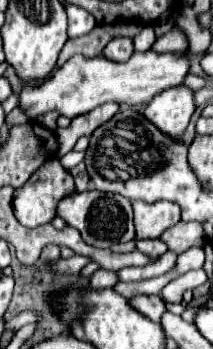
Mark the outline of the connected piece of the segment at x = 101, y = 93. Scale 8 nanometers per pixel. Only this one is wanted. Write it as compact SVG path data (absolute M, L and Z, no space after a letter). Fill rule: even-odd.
M154 49L144 53L134 53L128 61L116 63L100 57L70 57L56 73L52 73L40 85L26 85L20 93L20 105L26 115L36 119L48 111L60 111L66 117L76 117L86 111L92 111L108 101L126 103L126 105L146 105L160 91L182 85L184 77L190 71L190 61L186 53L156 53Z

